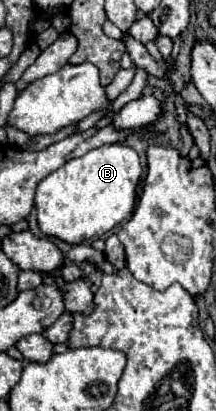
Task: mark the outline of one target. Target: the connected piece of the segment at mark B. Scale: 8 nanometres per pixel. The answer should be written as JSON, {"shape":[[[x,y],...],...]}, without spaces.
{"shape":[[[123,143],[101,145],[83,157],[67,161],[37,185],[35,209],[39,229],[71,245],[101,237],[133,213],[141,171],[139,155]]]}

